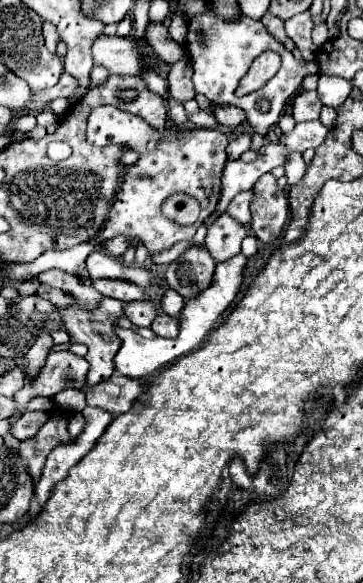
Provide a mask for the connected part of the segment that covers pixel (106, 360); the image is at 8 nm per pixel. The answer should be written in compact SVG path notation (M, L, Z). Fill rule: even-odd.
M41 285L41 287L37 289L37 295L49 299L49 301L59 309L59 313L61 313L61 317L63 317L63 321L65 321L65 327L67 327L67 331L69 331L69 335L71 335L71 341L85 343L85 345L89 347L87 361L89 361L91 367L89 367L89 373L87 373L87 383L85 383L85 387L93 387L93 385L97 385L97 383L109 379L109 377L113 375L113 371L115 371L113 357L115 357L115 353L119 351L119 345L121 345L121 341L119 341L119 339L115 337L115 333L113 333L113 323L115 323L119 317L123 317L123 303L117 301L117 299L105 297L103 303L99 305L99 309L95 309L93 313L87 313L87 311L83 311L83 309L77 305L77 301L75 301L71 295L63 293L61 289Z

